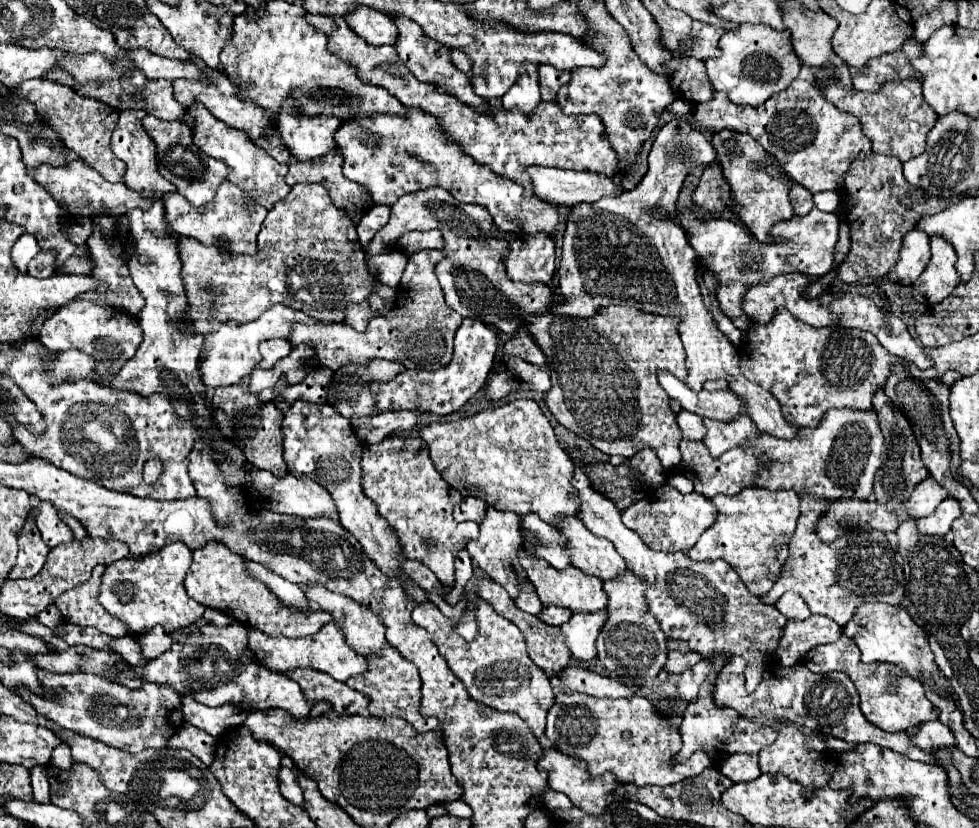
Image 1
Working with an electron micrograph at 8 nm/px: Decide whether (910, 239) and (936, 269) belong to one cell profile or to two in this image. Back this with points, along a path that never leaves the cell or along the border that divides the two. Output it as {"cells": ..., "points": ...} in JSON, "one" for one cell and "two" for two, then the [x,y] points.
{"cells":"two","points":[[912,285],[913,282],[917,280],[919,276],[921,276],[923,270],[925,270],[926,268],[926,265],[929,263],[930,237]]}

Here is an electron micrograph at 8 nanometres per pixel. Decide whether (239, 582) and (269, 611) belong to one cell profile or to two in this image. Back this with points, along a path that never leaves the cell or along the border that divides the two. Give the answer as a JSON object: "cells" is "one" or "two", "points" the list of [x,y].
{"cells":"one","points":[[256,594]]}

